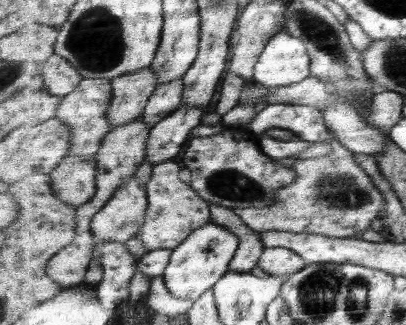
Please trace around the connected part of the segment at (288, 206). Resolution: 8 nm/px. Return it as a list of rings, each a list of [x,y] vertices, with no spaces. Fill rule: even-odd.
[[[334,139],[328,142],[333,149],[328,155],[314,159],[298,160],[292,167],[298,172],[298,179],[293,185],[286,186],[277,195],[277,204],[270,207],[237,209],[236,213],[257,231],[293,231],[352,239],[362,237],[362,233],[373,227],[377,217],[387,207],[387,199],[382,190],[374,183],[370,174],[362,167],[356,154],[346,144]]]

